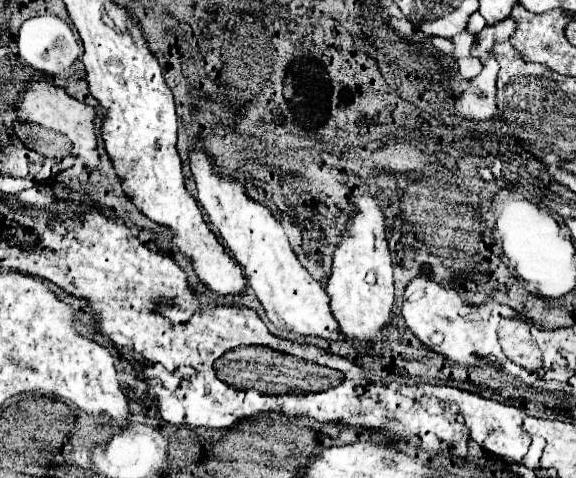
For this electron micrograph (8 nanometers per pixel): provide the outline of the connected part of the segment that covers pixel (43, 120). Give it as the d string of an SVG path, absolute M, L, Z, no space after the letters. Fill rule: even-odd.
M30 81L22 93L22 99L16 103L18 107L18 117L22 117L24 121L30 121L30 123L36 123L40 127L46 127L46 129L52 129L52 131L58 131L62 135L66 135L72 143L82 143L82 151L76 151L70 161L70 175L78 177L82 173L88 173L90 167L98 167L100 163L100 151L98 151L98 137L94 133L94 119L96 119L96 109L90 107L88 103L84 101L78 101L74 97L70 97L64 89L52 85L52 83L46 83L46 81Z

